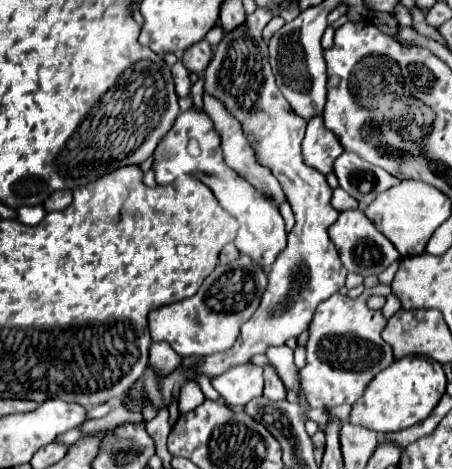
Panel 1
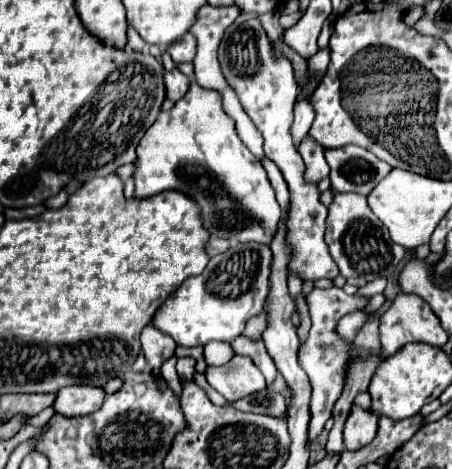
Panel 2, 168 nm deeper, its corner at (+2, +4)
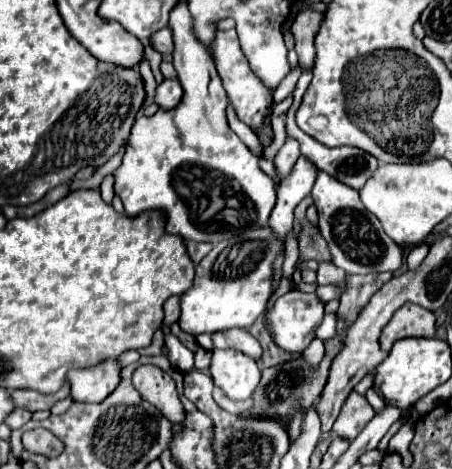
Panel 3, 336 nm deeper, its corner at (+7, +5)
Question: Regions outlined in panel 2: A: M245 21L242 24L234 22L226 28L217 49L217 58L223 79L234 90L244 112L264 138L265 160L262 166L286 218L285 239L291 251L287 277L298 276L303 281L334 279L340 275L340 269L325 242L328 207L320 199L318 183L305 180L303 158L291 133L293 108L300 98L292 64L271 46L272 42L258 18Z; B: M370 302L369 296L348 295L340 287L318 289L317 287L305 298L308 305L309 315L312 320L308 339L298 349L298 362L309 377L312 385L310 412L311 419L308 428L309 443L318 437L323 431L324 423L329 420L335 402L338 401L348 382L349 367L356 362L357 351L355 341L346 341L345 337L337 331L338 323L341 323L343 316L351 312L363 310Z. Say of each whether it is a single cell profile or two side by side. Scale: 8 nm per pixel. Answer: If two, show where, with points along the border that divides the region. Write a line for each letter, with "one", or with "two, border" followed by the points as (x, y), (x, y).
A: two, border (265, 157), (278, 168), (287, 186), (288, 206), (285, 215)
B: one

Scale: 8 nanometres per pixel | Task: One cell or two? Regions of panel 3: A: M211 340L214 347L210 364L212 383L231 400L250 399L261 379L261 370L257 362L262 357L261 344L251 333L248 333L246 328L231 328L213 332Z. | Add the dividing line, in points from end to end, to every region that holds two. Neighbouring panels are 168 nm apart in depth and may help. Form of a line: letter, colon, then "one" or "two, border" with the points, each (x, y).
A: two, border (214, 349), (233, 348), (252, 357), (256, 361)

